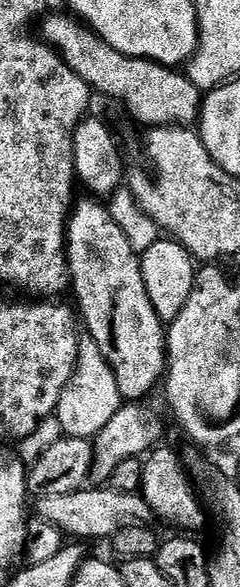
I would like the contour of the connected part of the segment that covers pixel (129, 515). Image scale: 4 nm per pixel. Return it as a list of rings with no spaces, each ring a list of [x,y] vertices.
[[[87,486],[72,494],[52,494],[37,501],[37,515],[56,526],[67,537],[78,542],[109,541],[125,528],[137,528],[151,523],[150,507],[135,493],[115,492],[109,486]]]

